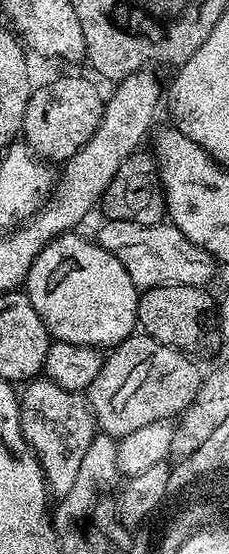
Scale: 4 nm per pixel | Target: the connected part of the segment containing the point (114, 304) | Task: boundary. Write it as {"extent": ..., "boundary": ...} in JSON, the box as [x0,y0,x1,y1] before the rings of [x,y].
{"extent":[24,232,140,348],"boundary":[[[78,232],[61,234],[52,239],[46,247],[32,260],[32,268],[28,272],[24,283],[24,292],[28,300],[32,300],[32,308],[40,320],[48,328],[51,339],[55,342],[67,342],[77,346],[96,346],[99,348],[113,348],[119,346],[125,338],[135,333],[138,326],[138,300],[140,291],[132,284],[132,276],[97,241],[81,238]]]}

